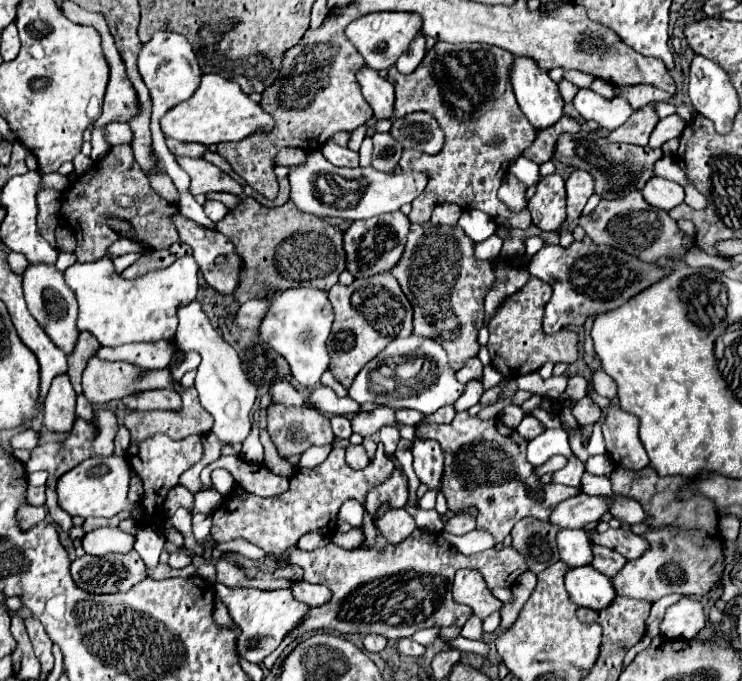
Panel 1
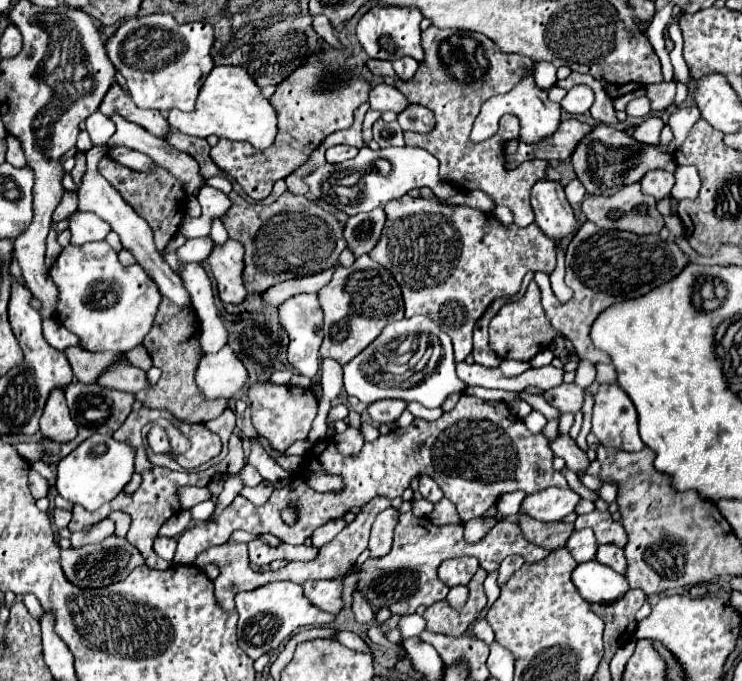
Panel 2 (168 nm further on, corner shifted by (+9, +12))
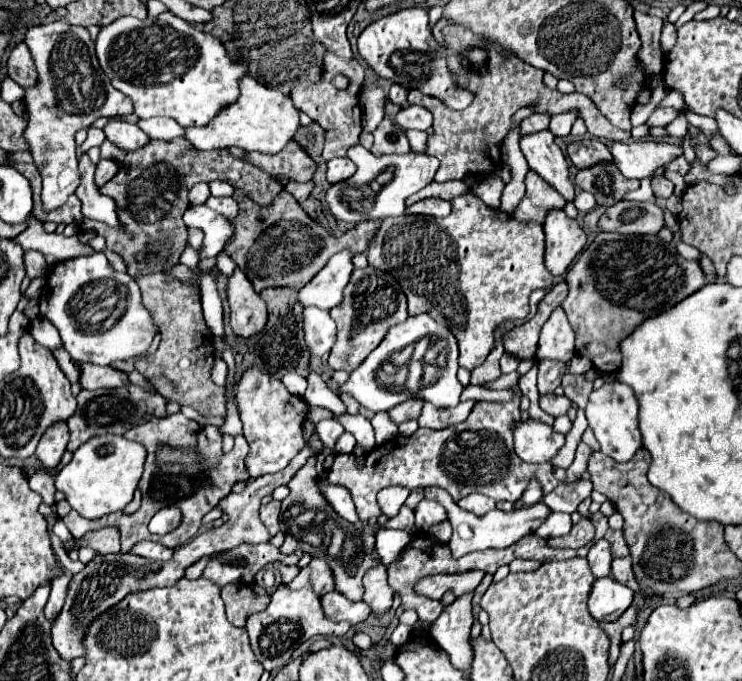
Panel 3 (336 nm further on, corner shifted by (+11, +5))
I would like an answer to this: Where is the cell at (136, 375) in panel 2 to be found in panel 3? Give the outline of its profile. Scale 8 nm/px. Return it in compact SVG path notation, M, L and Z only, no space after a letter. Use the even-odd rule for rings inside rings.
M83 363L81 365L81 379L79 379L83 389L113 389L113 387L123 387L129 385L127 373L117 371L113 367L101 367L93 363Z

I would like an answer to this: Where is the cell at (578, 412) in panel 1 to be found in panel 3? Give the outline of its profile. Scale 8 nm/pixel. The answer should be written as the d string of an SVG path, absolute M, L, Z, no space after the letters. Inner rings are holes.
M555 393L541 395L541 409L547 411L549 415L553 415L553 417L565 415L569 407L571 407L571 401L569 401L565 395L561 395L561 397L555 395Z

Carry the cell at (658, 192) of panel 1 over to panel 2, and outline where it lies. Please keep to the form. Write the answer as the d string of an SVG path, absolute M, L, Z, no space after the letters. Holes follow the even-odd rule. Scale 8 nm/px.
M651 170L641 180L641 192L653 196L655 200L667 198L673 186L675 186L675 176L665 170Z

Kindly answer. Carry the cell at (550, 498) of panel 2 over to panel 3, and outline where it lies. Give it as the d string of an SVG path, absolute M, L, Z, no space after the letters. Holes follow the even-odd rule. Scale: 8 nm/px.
M429 487L425 489L425 497L427 499L435 499L439 501L447 513L449 513L449 523L453 525L453 537L449 541L449 549L451 549L451 555L453 559L459 559L467 553L473 553L473 551L485 551L485 549L505 549L509 547L511 543L517 543L521 537L533 533L535 529L539 529L539 525L547 519L547 515L551 513L551 509L543 503L535 503L535 505L529 505L529 507L519 507L511 513L505 513L505 511L499 511L499 509L493 509L489 513L485 513L483 517L477 517L469 511L463 511L461 507L455 505L455 501L451 499L451 495L443 489L435 489L435 487Z

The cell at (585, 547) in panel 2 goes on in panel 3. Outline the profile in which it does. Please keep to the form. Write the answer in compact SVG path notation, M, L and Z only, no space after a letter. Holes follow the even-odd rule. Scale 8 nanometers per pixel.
M605 539L595 541L595 545L591 547L587 559L589 559L591 571L593 571L593 575L597 579L611 575L611 561L613 561L613 557L611 557L611 547L609 547L609 543Z

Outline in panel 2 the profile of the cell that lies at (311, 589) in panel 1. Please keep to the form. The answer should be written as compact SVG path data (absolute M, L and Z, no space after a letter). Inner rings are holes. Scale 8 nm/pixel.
M307 580L307 582L303 582L303 592L309 598L309 602L331 614L337 614L343 608L341 590L343 590L343 582L339 582L339 580Z

